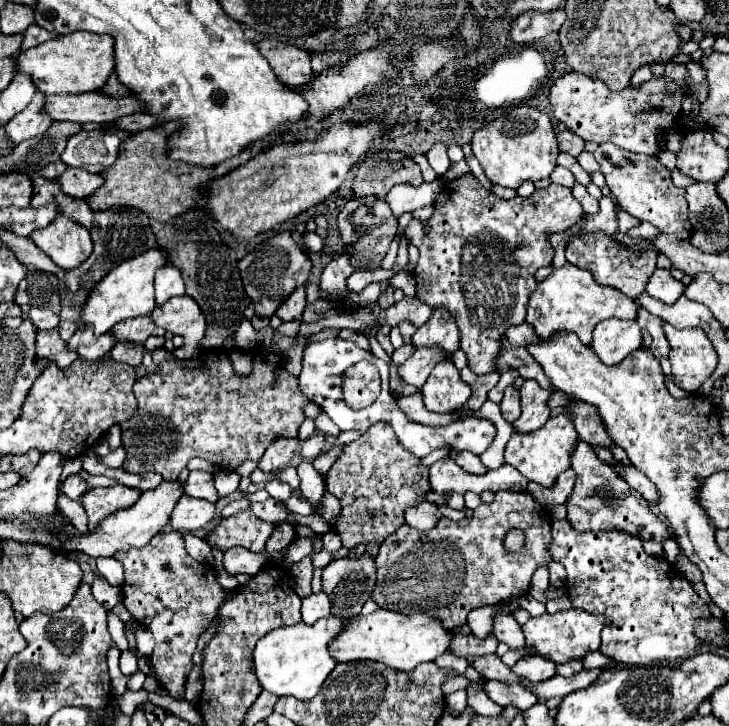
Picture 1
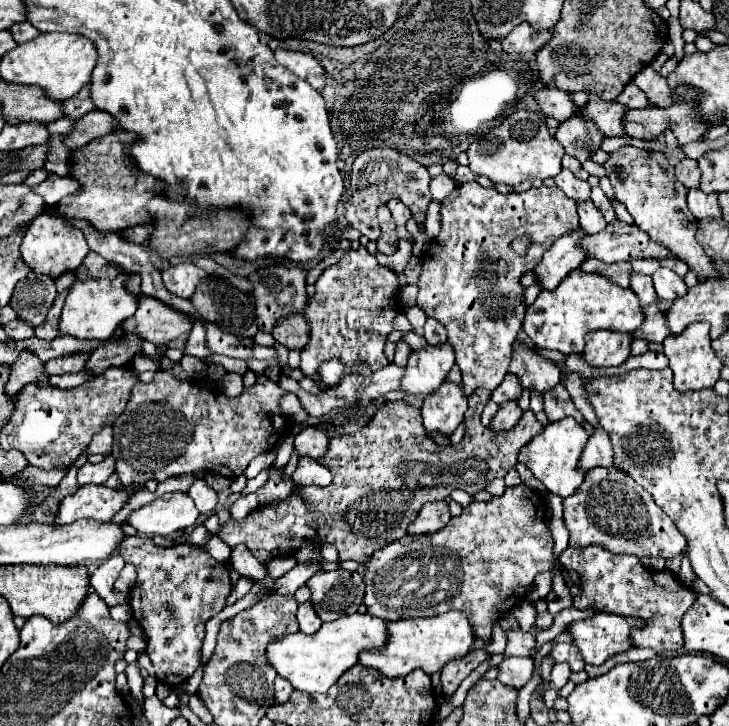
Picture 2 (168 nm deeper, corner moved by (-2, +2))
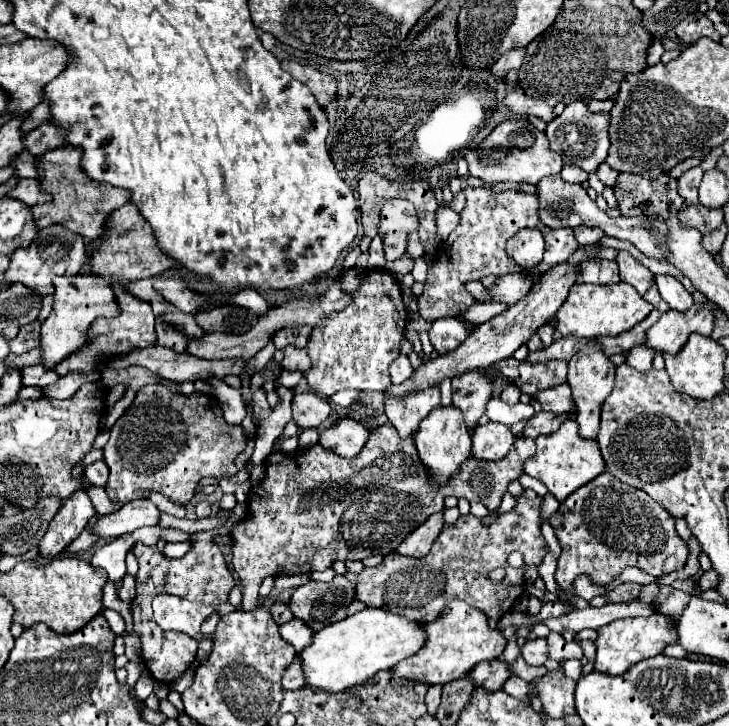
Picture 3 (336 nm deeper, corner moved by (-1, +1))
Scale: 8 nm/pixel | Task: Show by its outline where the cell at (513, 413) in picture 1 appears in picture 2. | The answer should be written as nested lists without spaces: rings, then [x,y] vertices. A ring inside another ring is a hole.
[[[508,401],[508,403],[500,405],[500,409],[498,409],[496,417],[492,419],[490,427],[496,433],[498,431],[508,431],[508,429],[512,429],[520,421],[520,417],[522,417],[522,409],[518,407],[518,403],[516,401]]]

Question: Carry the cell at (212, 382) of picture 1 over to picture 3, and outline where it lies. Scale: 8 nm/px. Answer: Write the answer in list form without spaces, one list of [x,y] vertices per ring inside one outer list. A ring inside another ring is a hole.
[[[145,386],[113,424],[111,438],[103,448],[109,466],[105,490],[109,498],[117,498],[119,502],[145,498],[145,494],[155,490],[185,506],[193,498],[193,490],[201,478],[235,476],[237,468],[233,460],[245,446],[247,436],[241,424],[201,426],[201,398],[187,398],[181,406],[179,394],[161,386]]]

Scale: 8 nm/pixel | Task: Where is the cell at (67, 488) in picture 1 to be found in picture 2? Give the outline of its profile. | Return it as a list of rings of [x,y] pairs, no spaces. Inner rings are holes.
[[[106,456],[106,459],[98,465],[86,463],[80,471],[78,471],[78,485],[86,485],[86,483],[96,483],[102,485],[110,475],[114,473],[112,469],[112,457]]]

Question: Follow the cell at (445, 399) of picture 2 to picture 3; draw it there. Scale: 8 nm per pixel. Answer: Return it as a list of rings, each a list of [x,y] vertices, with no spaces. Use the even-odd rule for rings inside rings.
[[[437,406],[423,422],[415,434],[415,446],[423,464],[431,470],[431,480],[437,484],[445,484],[459,464],[471,454],[471,436],[467,434],[467,426],[463,426],[463,414],[455,406]]]

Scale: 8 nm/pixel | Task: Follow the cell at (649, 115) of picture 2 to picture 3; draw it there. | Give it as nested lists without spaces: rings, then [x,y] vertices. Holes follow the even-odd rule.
[[[571,102],[555,122],[547,124],[547,138],[551,142],[551,150],[563,156],[565,164],[579,166],[587,172],[595,172],[601,162],[605,162],[611,140],[609,140],[609,114],[593,114],[587,110],[583,102]]]

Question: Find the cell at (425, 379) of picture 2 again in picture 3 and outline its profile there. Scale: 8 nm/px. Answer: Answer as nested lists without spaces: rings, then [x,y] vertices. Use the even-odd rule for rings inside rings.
[[[431,386],[427,390],[415,390],[415,394],[407,394],[407,398],[385,398],[385,414],[399,430],[399,436],[407,438],[417,432],[419,422],[439,404],[439,386]]]

